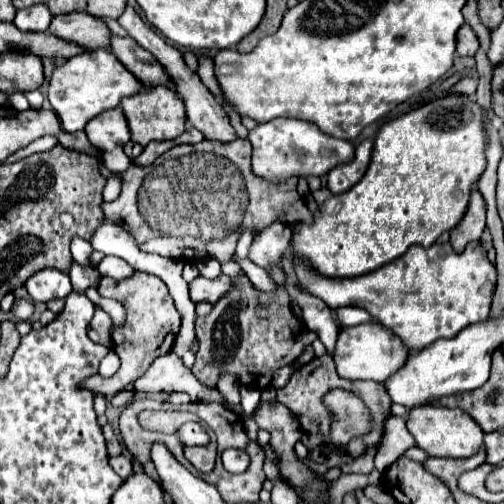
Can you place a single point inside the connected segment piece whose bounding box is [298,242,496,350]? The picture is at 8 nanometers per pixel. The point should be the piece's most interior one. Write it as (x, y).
(428, 294)

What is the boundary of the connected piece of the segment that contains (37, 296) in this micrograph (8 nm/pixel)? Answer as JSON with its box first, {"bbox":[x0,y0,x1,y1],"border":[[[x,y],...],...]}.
{"bbox":[26,268,72,302],"border":[[[42,268],[26,280],[26,290],[34,302],[48,302],[54,298],[66,298],[72,292],[72,284],[66,272],[56,268]]]}

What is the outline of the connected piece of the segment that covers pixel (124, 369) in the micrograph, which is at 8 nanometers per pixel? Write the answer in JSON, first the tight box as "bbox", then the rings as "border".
{"bbox":[84,272,180,398],"border":[[[136,272],[128,280],[102,278],[98,292],[102,296],[118,300],[126,308],[124,324],[112,332],[114,350],[122,360],[120,370],[112,378],[102,378],[97,373],[96,376],[88,378],[86,384],[84,384],[92,392],[104,394],[106,398],[110,398],[110,396],[118,394],[120,390],[124,390],[126,384],[138,380],[146,372],[146,368],[154,362],[154,358],[158,358],[158,356],[162,356],[162,354],[172,350],[176,334],[180,330],[180,314],[178,314],[178,310],[174,306],[174,300],[172,300],[166,284],[158,276],[152,276],[152,274]]]}

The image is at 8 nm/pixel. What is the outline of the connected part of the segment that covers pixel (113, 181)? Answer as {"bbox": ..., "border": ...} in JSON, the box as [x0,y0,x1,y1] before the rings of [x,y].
{"bbox":[103,174,121,199],"border":[[[114,174],[107,180],[106,186],[103,190],[103,199],[116,199],[121,192],[121,179],[118,174]]]}

